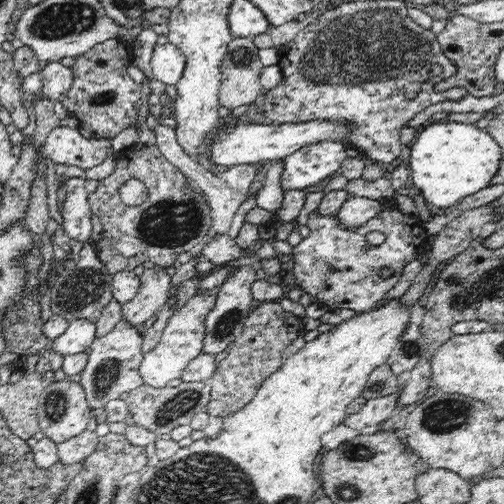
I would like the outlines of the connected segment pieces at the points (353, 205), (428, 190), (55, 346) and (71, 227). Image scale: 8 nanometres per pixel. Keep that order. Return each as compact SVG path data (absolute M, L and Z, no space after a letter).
M364 196L350 197L337 212L336 217L347 228L358 228L382 211L383 203Z
M430 122L410 143L410 176L421 196L438 208L453 209L466 196L489 186L500 168L501 150L486 132L472 124Z
M86 319L70 321L68 328L57 336L48 352L56 352L60 356L68 356L86 352L96 337L95 322Z
M67 178L67 193L58 211L62 217L63 239L72 239L83 243L92 234L90 223L90 205L88 192L84 189L84 178Z

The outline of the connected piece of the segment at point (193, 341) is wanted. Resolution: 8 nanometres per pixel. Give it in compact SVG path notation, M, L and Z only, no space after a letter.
M200 292L193 296L188 302L170 317L169 323L165 326L162 338L158 344L145 353L140 363L138 372L142 377L142 384L150 385L152 388L162 388L175 378L181 378L183 370L191 360L194 360L202 350L202 338L204 338L204 320L214 308L216 294L214 292Z

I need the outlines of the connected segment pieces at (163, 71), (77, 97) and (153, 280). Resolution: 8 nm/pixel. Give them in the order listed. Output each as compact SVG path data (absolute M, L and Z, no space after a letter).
M157 44L152 54L152 74L164 84L175 85L186 65L185 55L174 44Z
M108 40L94 46L92 50L74 58L76 63L72 66L72 86L70 90L60 97L62 104L75 117L80 126L89 129L97 138L112 139L119 132L131 128L136 122L138 112L146 95L145 84L136 83L126 70L132 65L132 50L123 40Z
M158 266L142 274L136 296L120 306L122 319L126 321L126 325L144 325L156 314L168 298L170 277L166 274L165 268Z

